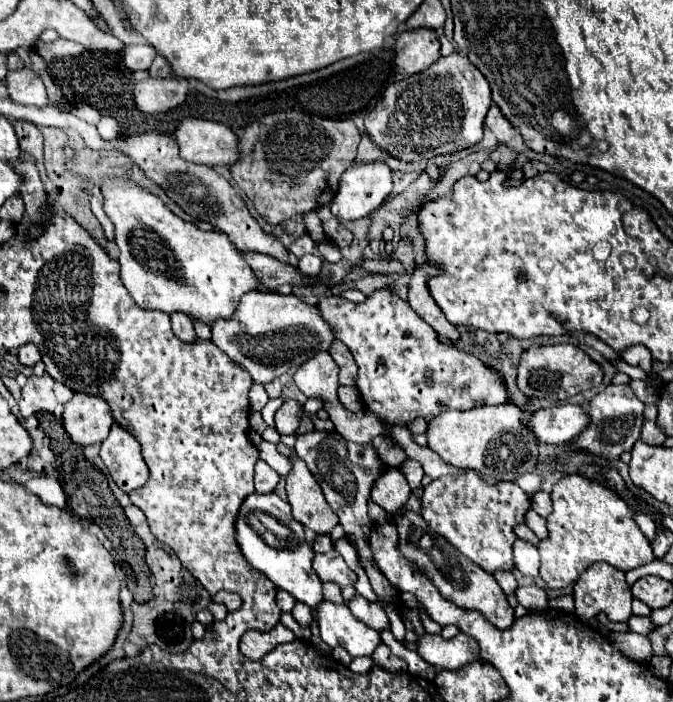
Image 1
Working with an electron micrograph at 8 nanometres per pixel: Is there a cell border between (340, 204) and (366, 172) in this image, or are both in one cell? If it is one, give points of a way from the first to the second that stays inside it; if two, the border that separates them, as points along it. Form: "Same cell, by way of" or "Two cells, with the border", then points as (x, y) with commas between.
Same cell, by way of (355, 187)

